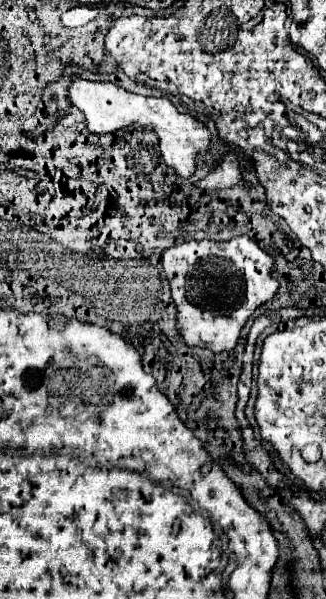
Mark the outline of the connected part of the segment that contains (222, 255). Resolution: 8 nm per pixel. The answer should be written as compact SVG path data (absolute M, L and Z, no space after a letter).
M246 235L230 241L184 241L162 253L176 305L176 329L186 345L198 345L212 353L234 349L240 329L256 307L274 297L278 281L270 277L274 259Z

